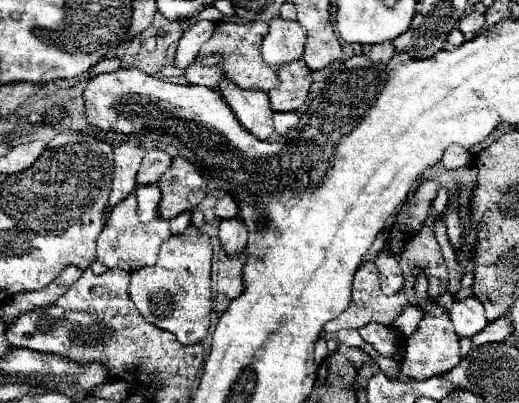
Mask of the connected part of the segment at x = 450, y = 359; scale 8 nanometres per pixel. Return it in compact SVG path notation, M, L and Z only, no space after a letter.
M417 277L417 285L415 285L415 305L425 309L425 317L419 323L419 329L405 339L405 359L399 363L399 373L423 381L435 375L443 375L449 369L453 369L461 357L459 357L459 337L453 333L453 325L449 321L449 315L437 307L435 301L429 299L427 295L427 279L425 277Z

